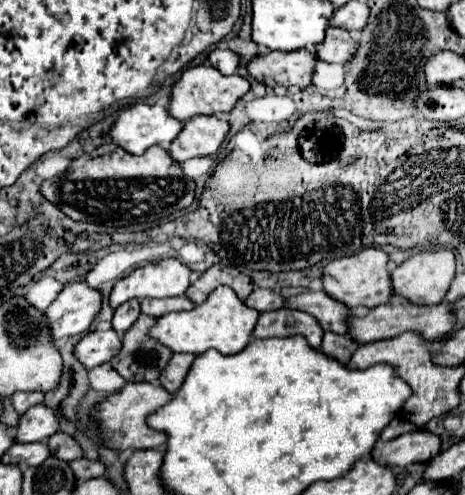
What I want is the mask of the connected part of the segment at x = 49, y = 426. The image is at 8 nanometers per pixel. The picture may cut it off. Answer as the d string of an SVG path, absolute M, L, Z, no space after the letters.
M36 404L26 414L22 414L16 442L46 442L52 434L58 432L58 428L58 412L46 404Z

